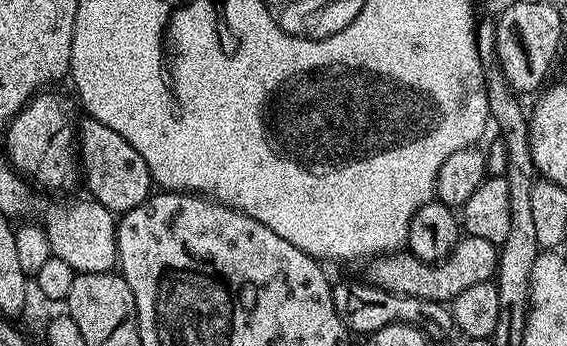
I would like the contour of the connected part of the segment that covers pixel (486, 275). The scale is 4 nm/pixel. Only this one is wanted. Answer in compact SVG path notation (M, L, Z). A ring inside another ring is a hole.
M465 234L440 263L427 263L404 249L391 255L373 258L367 264L369 267L366 279L372 286L386 289L390 293L448 305L457 299L463 290L470 289L470 285L489 282L495 276L497 258L497 244L485 241L482 237Z

